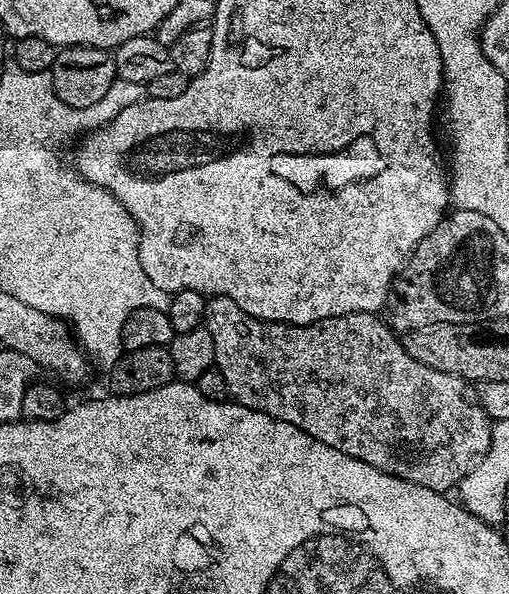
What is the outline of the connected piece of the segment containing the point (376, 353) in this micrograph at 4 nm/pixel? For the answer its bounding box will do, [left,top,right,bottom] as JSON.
[205,297,492,494]

